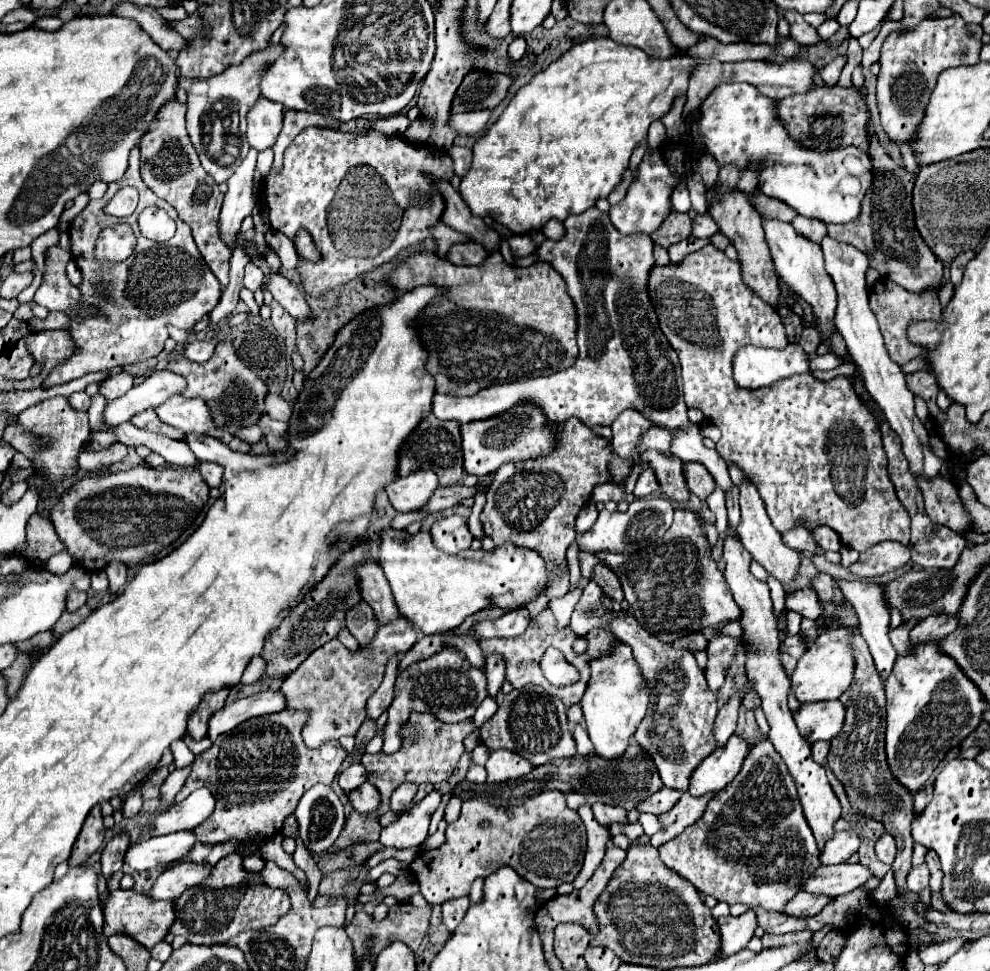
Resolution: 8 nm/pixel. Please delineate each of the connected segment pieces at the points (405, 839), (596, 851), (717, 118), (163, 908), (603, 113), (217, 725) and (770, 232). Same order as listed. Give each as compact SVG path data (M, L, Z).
M429 792L415 808L403 816L399 816L393 824L381 830L381 844L391 848L413 848L421 846L421 842L427 838L429 822L433 812L437 810L441 802L439 792Z
M581 804L577 808L585 828L587 828L587 854L585 854L585 864L583 870L579 872L579 876L573 880L573 888L579 890L585 886L585 882L591 878L593 870L597 868L597 864L603 860L605 854L605 844L609 840L609 832L595 820L593 812L591 812L591 804Z
M731 82L731 84L719 84L713 88L713 92L703 100L699 108L699 136L705 146L705 154L711 154L719 168L727 164L735 164L737 168L745 170L753 166L753 162L761 162L757 188L775 200L783 200L787 206L791 206L799 216L805 218L817 218L823 224L845 224L859 216L861 212L861 200L865 196L865 190L871 186L873 174L871 174L871 158L867 152L847 146L837 148L831 152L815 152L811 148L803 148L797 140L789 136L789 132L783 128L783 122L775 110L775 102L767 96L763 96L755 86L745 82Z
M121 888L113 890L107 896L107 900L103 902L103 914L105 914L105 936L113 936L115 932L127 934L145 948L153 948L157 942L161 942L175 920L173 902L147 900L145 894L139 894L135 890L121 890Z
M703 36L695 46L689 48L687 56L675 56L669 60L657 60L653 56L647 56L643 50L639 48L615 48L615 42L611 42L611 38L597 38L597 40L587 40L581 44L575 44L567 54L563 54L559 60L555 60L553 64L549 64L545 70L541 70L539 74L533 76L533 80L529 84L525 84L523 88L519 88L519 92L511 98L509 106L503 110L503 114L499 116L499 120L495 124L491 124L483 136L479 136L479 140L473 144L473 162L469 172L463 176L459 192L461 198L469 204L471 212L475 216L491 216L497 224L503 224L505 228L513 228L513 230L521 230L521 232L531 232L531 230L541 230L551 218L557 220L565 220L569 214L581 214L583 210L595 206L597 198L607 198L609 192L621 182L621 174L627 170L629 166L629 156L633 152L633 148L647 136L647 128L653 120L659 120L665 112L669 112L673 98L679 94L687 92L687 82L691 76L691 70L695 66L695 62L699 62L701 58L717 58L721 62L739 62L745 58L771 58L771 56L781 56L781 58L797 58L805 52L805 48L801 44L795 44L789 36L787 38L779 38L773 46L769 44L747 44L747 42L735 42L735 44L721 44L715 38L707 38Z
M271 690L229 702L219 712L215 712L215 716L211 716L211 720L207 722L207 738L215 742L219 734L231 732L241 722L255 716L279 712L283 708L285 708L285 696L281 692L271 692Z
M763 220L763 228L765 228L765 234L767 234L767 244L771 248L773 262L775 262L775 268L777 268L779 276L783 278L783 282L787 282L811 306L813 316L815 316L815 328L819 330L821 342L827 346L827 352L837 354L833 350L833 344L831 344L831 336L835 332L833 320L835 320L837 292L835 292L835 286L831 284L831 276L827 276L827 272L823 268L823 254L821 254L819 244L815 244L811 240L805 240L787 222Z

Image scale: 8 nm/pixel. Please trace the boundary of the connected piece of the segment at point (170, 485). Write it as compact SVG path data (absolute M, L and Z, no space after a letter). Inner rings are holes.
M135 466L125 472L109 474L109 476L85 476L75 482L67 492L61 494L59 502L51 508L51 522L59 540L67 546L67 552L73 558L73 566L83 568L87 572L95 572L105 568L107 562L119 560L127 568L135 568L145 558L159 554L163 548L173 544L187 528L189 518L209 500L209 486L193 468L149 468L149 466Z

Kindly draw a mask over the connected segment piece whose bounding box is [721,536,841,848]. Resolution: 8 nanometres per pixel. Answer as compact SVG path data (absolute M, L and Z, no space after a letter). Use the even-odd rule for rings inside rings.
M727 536L725 538L725 546L723 546L723 576L733 592L735 604L741 608L741 628L743 628L743 648L747 654L745 660L745 674L747 680L751 682L753 690L761 696L761 708L767 716L767 722L771 726L769 732L769 740L773 742L775 750L781 754L783 762L787 764L795 786L797 786L797 794L803 806L803 814L809 822L809 828L813 830L813 836L817 840L817 846L823 848L823 844L827 842L827 838L833 836L833 824L841 818L841 804L835 796L835 792L831 790L831 784L827 780L825 768L817 762L813 762L811 758L811 744L799 734L797 724L793 720L793 714L787 708L787 694L789 694L789 676L785 674L785 668L779 660L779 634L777 634L777 626L775 626L775 616L773 616L773 604L771 604L771 594L769 594L769 586L761 580L757 580L751 570L751 554L743 548L743 544L739 542L739 538L735 536Z

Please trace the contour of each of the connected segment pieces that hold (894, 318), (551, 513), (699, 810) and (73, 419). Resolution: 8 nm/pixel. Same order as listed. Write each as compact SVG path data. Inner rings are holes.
M879 280L873 286L873 290L869 294L869 304L871 304L873 314L877 316L877 322L879 322L883 340L885 340L887 354L899 366L913 360L913 358L917 358L919 352L923 352L921 348L917 348L915 344L911 344L907 340L907 326L911 322L917 322L917 320L939 320L939 314L941 314L939 292L929 290L929 292L923 292L923 294L913 294L913 292L903 290L899 284L895 284L891 280Z
M577 418L563 422L563 426L555 430L555 438L557 442L549 456L507 462L499 468L481 512L483 530L497 546L511 540L511 544L519 544L519 548L531 548L539 552L539 556L545 556L543 560L547 560L547 568L551 568L551 584L547 584L547 592L527 605L533 616L547 608L549 600L563 598L569 592L565 552L575 540L575 516L589 502L593 488L605 482L623 486L633 468L631 460L615 454L609 438L593 434L591 428Z
M683 792L683 796L675 804L675 808L671 808L671 812L663 812L663 816L657 816L663 828L657 834L651 836L651 846L659 848L661 844L679 836L679 832L683 832L683 828L695 824L701 818L701 814L703 814L707 802L711 800L711 796L713 794L693 798L689 792Z
M55 396L51 400L43 400L23 410L17 416L17 424L11 424L5 428L3 442L11 446L15 452L21 452L23 456L27 456L41 470L45 470L51 480L63 480L77 472L77 454L81 450L81 444L89 438L89 434L91 430L87 424L87 412L75 412L75 408L71 408L65 396ZM39 438L51 442L51 446L43 452L33 450L33 442Z

